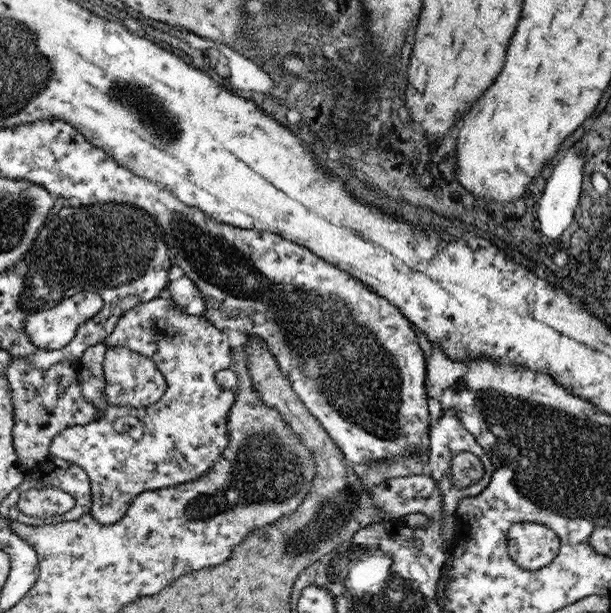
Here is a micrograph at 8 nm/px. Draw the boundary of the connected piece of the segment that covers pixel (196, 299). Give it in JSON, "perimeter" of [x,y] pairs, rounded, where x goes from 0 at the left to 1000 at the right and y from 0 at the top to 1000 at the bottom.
{"perimeter":[[[283,432],[275,445],[277,467],[267,481],[282,488],[298,507],[304,507],[308,512],[331,512],[337,506],[337,491],[334,491],[327,470],[304,450],[295,436]]]}

